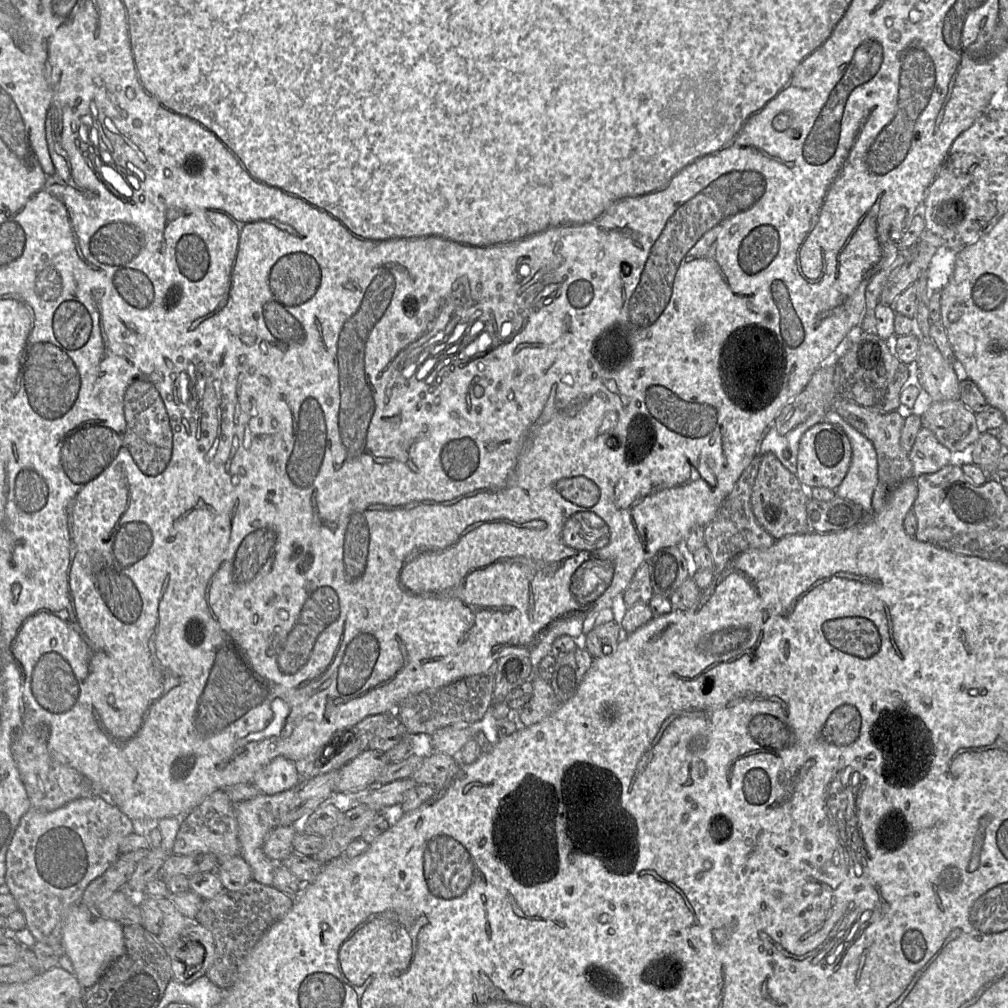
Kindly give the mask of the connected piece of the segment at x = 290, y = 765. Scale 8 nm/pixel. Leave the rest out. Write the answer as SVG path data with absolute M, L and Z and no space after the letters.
M275 757L258 771L253 784L264 794L275 795L290 790L300 782L295 762L284 757Z

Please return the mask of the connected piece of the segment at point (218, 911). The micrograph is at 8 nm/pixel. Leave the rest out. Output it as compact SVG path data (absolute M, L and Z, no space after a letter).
M252 879L241 890L224 888L211 899L204 899L195 921L207 928L215 942L214 961L205 976L221 989L231 987L241 963L265 932L293 907L295 899L286 893Z

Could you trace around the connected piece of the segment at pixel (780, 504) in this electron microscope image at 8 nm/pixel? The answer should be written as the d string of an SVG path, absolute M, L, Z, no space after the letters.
M773 453L763 454L751 493L751 506L758 523L775 539L811 531L807 518L808 489L796 474L783 466Z

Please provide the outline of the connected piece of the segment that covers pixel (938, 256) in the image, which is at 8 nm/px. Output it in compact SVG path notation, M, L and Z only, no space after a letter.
M944 246L937 249L925 274L930 292L941 292L948 285L958 252Z

